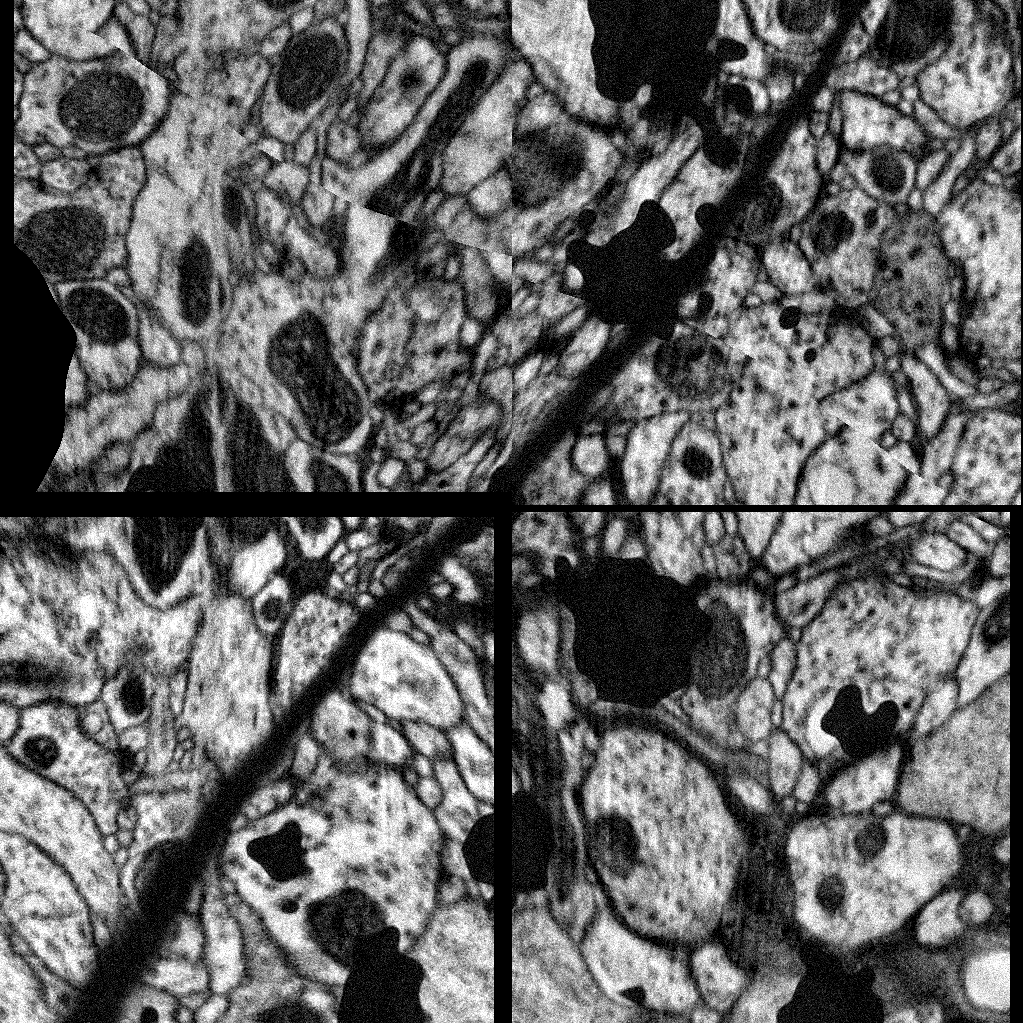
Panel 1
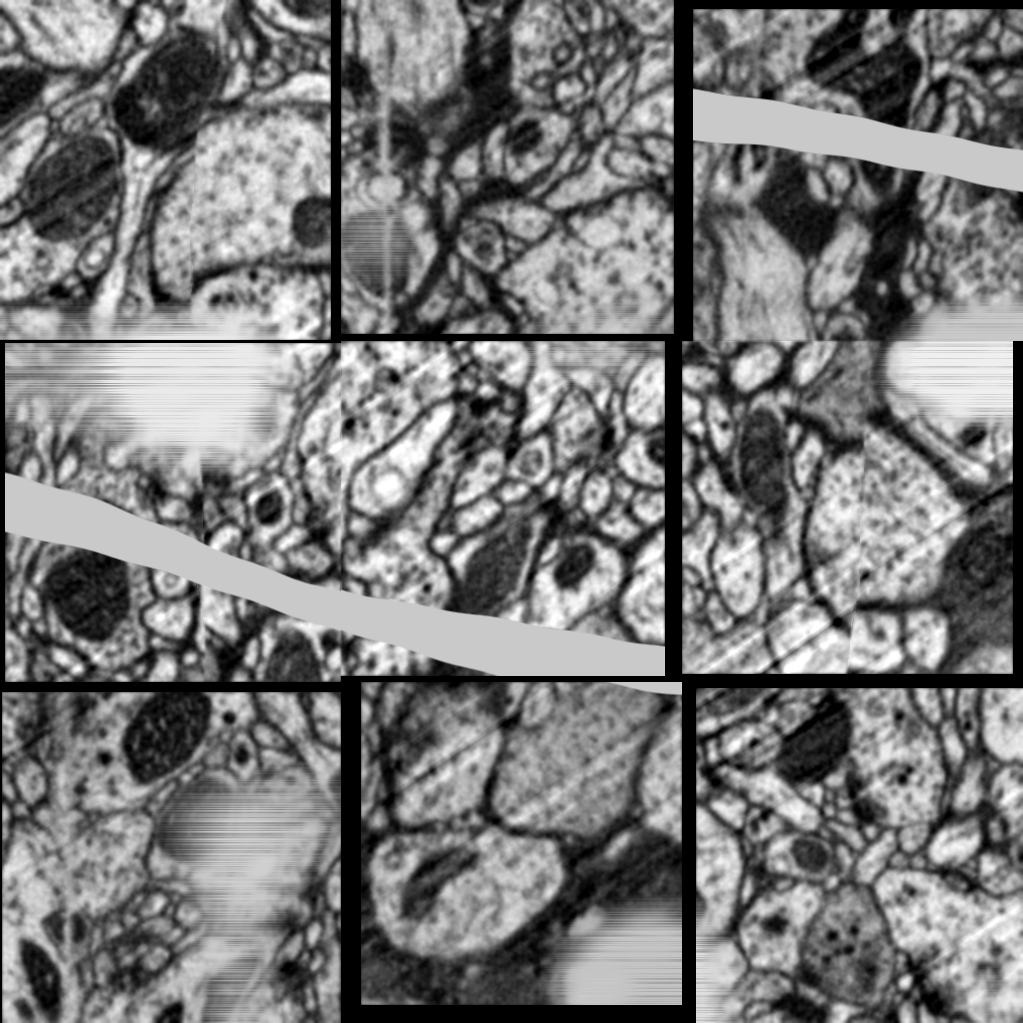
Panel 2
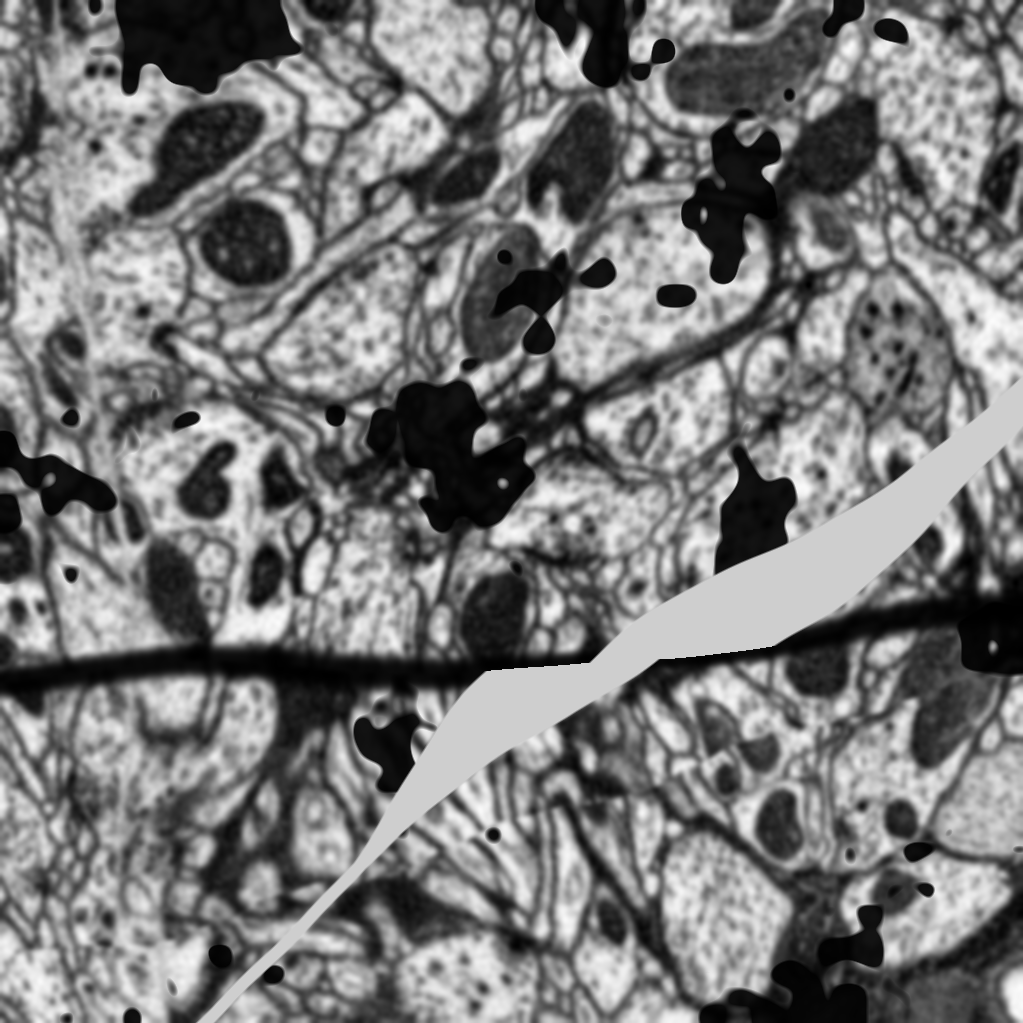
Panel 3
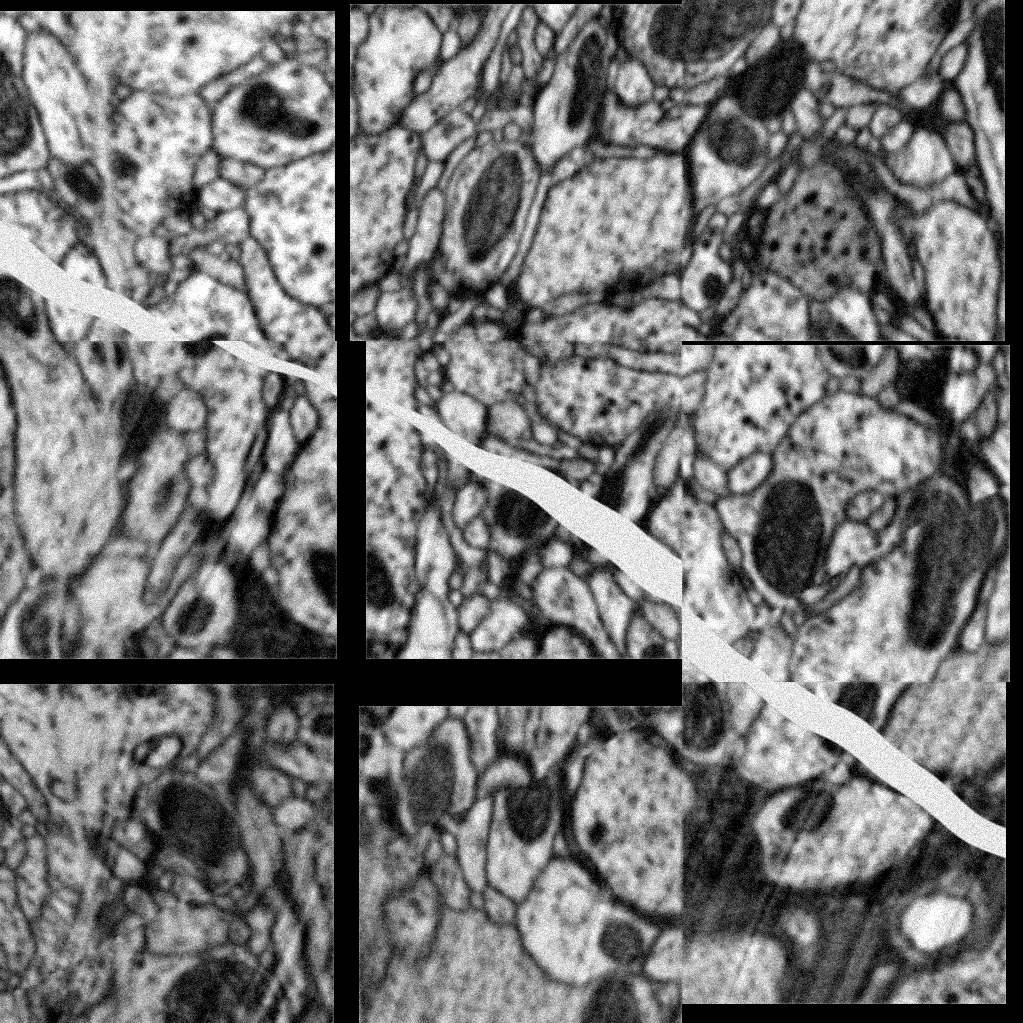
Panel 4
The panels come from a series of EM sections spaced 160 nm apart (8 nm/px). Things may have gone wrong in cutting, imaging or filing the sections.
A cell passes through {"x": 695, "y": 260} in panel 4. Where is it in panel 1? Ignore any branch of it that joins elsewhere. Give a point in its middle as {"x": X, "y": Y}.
{"x": 788, "y": 268}

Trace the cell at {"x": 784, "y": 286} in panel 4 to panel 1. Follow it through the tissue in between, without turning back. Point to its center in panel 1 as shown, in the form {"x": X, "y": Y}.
{"x": 781, "y": 356}

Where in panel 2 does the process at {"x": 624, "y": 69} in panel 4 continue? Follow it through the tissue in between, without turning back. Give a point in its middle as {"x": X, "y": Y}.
{"x": 241, "y": 81}

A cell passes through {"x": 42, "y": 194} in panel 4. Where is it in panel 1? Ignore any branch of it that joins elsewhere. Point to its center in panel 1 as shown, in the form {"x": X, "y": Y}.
{"x": 68, "y": 236}

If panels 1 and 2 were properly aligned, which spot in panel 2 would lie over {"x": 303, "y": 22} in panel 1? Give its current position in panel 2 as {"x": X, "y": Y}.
{"x": 181, "y": 785}

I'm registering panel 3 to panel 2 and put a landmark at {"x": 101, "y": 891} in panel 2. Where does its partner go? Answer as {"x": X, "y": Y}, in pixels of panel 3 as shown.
{"x": 121, "y": 315}

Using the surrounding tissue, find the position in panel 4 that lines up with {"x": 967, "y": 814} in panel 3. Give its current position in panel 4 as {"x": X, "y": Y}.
{"x": 926, "y": 727}

